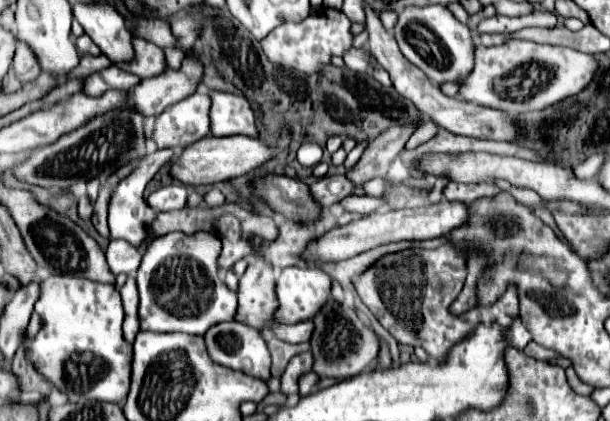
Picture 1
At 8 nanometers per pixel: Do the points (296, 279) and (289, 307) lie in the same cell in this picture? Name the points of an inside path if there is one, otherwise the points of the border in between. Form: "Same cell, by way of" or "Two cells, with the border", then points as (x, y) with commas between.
Same cell, by way of (292, 293)

